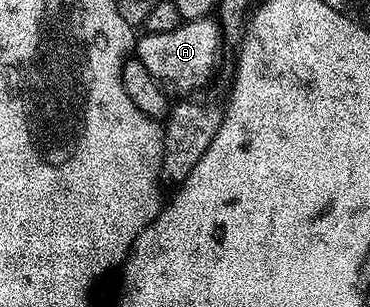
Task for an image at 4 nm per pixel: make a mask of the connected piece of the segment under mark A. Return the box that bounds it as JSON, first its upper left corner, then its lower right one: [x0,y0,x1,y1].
[135,17,222,93]

